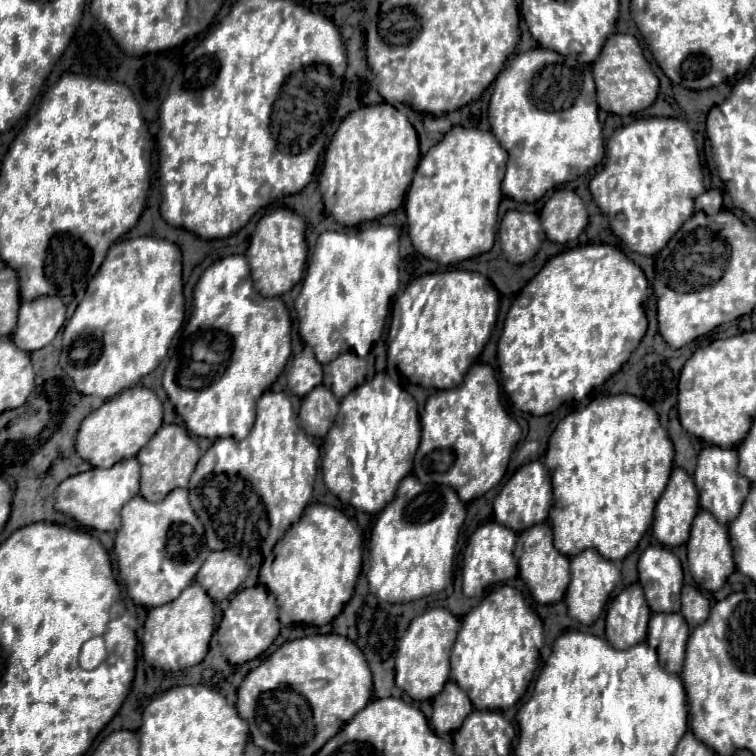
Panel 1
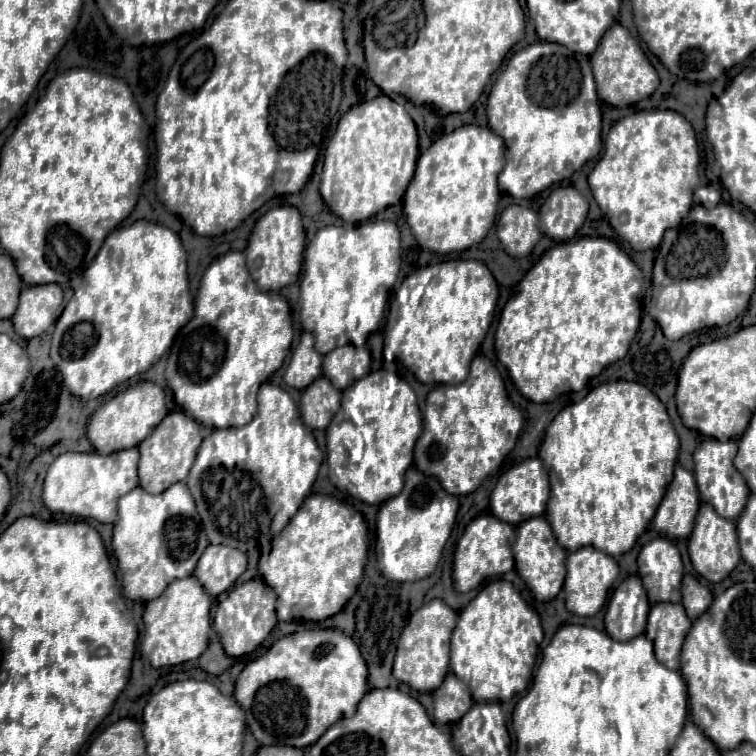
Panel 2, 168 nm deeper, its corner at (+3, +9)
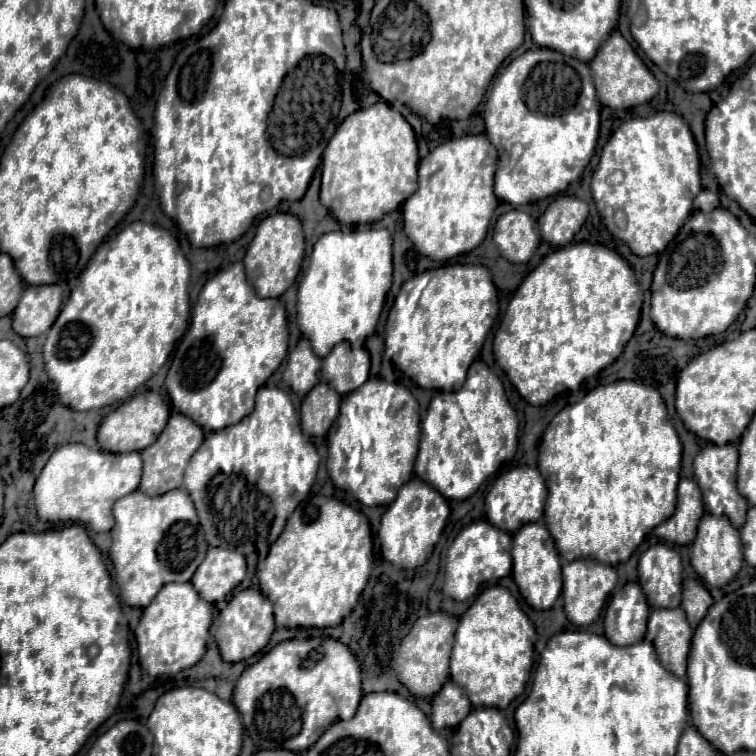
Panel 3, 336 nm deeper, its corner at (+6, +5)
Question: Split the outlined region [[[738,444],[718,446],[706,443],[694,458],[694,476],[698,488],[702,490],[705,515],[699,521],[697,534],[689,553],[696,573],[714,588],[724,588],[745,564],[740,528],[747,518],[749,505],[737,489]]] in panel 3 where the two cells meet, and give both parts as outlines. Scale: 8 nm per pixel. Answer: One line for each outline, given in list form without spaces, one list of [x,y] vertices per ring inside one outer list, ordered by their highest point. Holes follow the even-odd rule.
[[[706,443],[702,445],[701,451],[694,458],[694,476],[698,488],[702,490],[705,512],[711,515],[726,516],[730,519],[733,527],[740,528],[744,525],[747,518],[749,505],[742,494],[737,489],[737,463],[739,461],[738,444],[727,444],[718,446]]]
[[[705,515],[699,521],[697,534],[692,544],[692,553],[689,553],[692,567],[696,573],[714,588],[724,588],[745,564],[743,547],[741,543],[740,530],[731,525],[730,519],[726,516]]]

